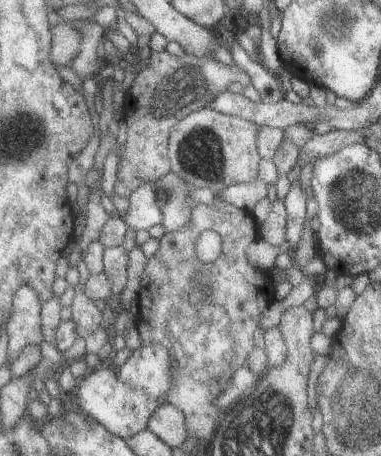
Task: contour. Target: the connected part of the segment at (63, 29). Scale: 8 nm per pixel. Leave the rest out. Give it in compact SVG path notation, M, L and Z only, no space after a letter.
M59 21L49 27L51 45L49 61L55 66L68 65L79 47L79 32L64 21Z

